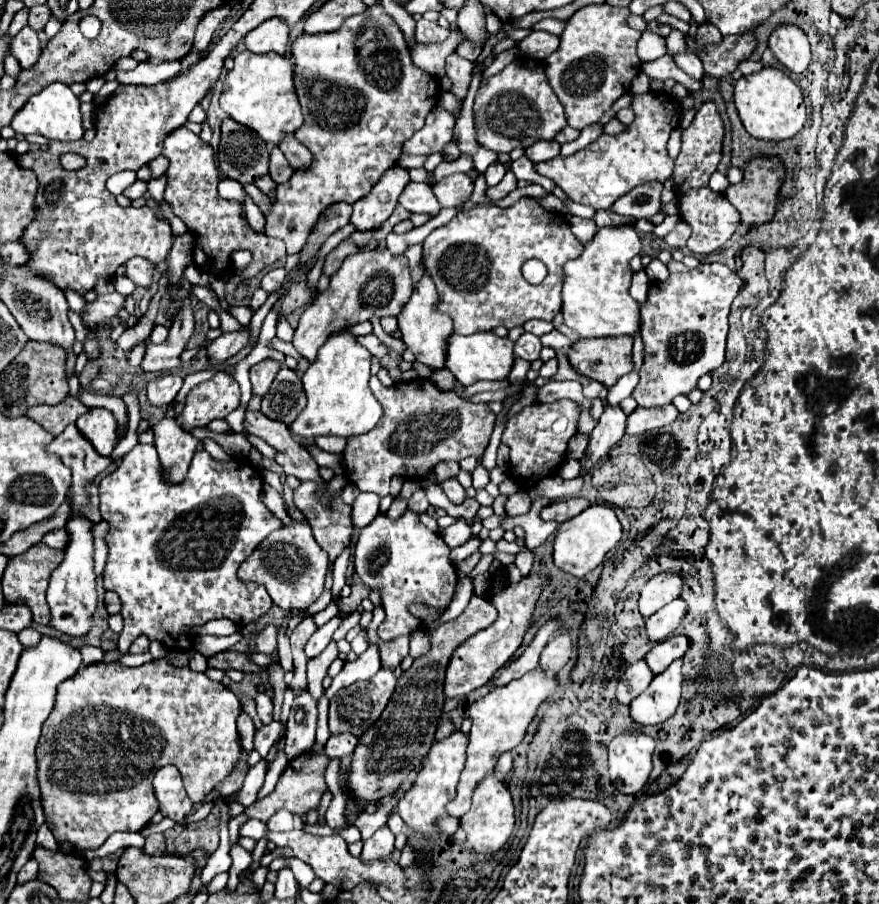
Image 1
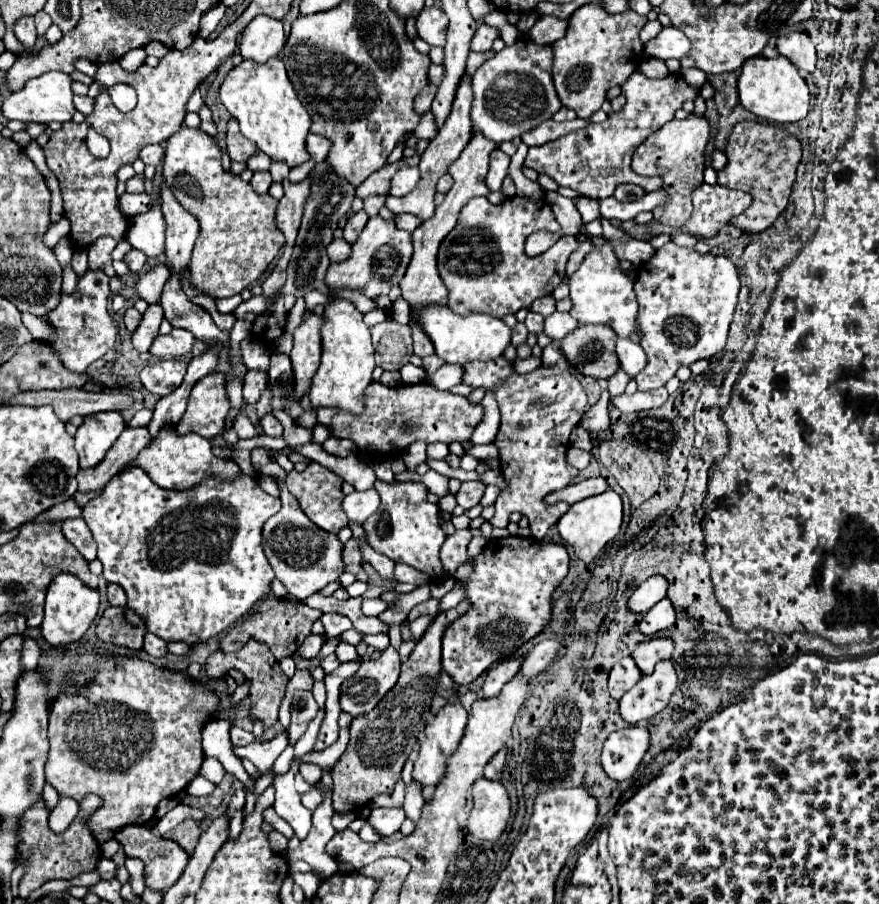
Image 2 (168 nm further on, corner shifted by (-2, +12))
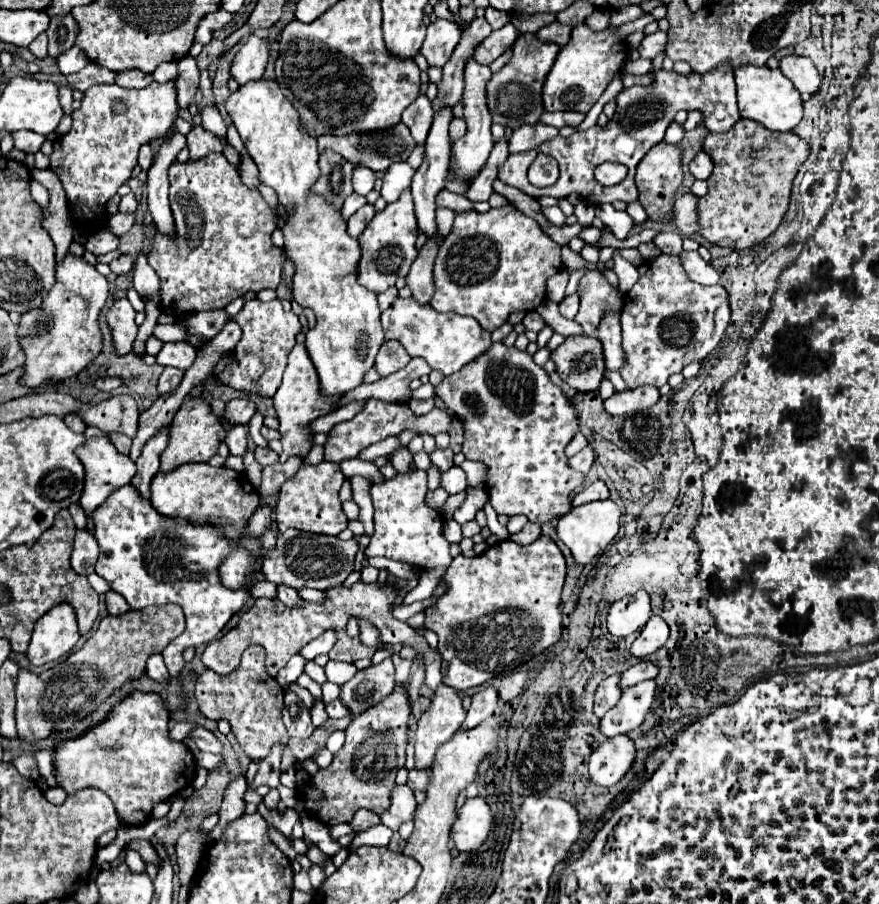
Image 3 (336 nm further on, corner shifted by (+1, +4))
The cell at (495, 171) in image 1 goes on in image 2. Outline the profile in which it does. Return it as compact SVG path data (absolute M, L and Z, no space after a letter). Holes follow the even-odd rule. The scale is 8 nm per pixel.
M496 148L490 154L490 170L486 176L488 190L500 190L502 180L506 178L506 172L508 172L508 164L510 164L510 156L506 156L500 148Z

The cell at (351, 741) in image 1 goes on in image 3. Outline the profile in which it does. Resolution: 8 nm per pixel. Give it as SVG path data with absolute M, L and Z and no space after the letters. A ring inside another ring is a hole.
M333 700L331 704L327 704L325 706L325 710L327 710L327 714L329 714L329 718L345 718L347 716L347 708L341 704L341 700Z

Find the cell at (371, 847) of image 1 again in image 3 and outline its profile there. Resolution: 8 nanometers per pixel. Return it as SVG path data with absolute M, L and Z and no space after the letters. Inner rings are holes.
M397 786L391 796L391 808L381 814L381 824L397 832L403 822L409 822L415 816L415 810L417 802L413 790L409 786Z

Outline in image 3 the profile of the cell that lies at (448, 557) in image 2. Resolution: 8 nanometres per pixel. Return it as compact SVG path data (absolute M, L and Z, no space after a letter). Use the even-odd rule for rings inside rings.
M539 536L533 544L529 546L521 546L521 544L515 544L513 540L501 540L497 544L489 546L486 552L475 556L475 558L467 558L463 554L455 556L453 562L449 564L447 572L443 574L441 582L447 586L447 592L437 600L437 604L433 604L431 608L425 610L425 628L433 630L437 636L439 636L439 652L441 652L441 658L443 658L443 682L455 690L469 690L469 688L475 688L475 686L481 686L483 682L495 678L495 676L501 676L505 672L511 672L515 670L519 664L531 660L533 656L541 654L543 650L547 650L549 646L553 646L559 638L561 638L561 610L559 610L559 604L561 604L561 590L563 590L563 580L565 580L565 558L561 554L561 550L557 548L557 544L547 538L547 536Z

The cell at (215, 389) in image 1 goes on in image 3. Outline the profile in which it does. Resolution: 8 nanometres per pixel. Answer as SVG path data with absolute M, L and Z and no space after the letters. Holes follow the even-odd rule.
M201 396L189 398L177 410L171 422L171 440L161 454L161 470L173 470L183 462L207 462L221 444L221 418L213 412L211 404Z

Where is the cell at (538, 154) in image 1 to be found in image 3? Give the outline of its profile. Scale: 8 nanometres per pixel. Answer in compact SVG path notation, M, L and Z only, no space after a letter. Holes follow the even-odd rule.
M537 122L537 126L521 126L511 136L509 152L515 154L515 152L537 150L537 146L541 146L547 140L553 140L555 136L559 136L559 130L553 126L545 126L541 122Z

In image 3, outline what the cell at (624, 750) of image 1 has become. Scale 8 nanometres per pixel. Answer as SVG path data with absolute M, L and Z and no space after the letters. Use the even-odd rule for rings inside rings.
M629 736L607 738L601 746L595 748L589 760L591 780L599 786L617 784L631 768L635 760L635 746Z

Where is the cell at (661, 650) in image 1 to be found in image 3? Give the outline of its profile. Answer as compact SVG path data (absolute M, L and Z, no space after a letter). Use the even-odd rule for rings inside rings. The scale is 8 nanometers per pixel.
M641 660L637 662L635 666L631 666L629 670L625 670L621 674L621 688L629 688L629 686L635 686L639 684L641 680L649 680L649 678L655 678L657 674L657 666L653 666L649 660Z

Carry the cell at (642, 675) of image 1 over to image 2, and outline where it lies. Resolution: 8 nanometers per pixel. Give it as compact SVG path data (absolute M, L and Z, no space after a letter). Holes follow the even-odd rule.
M632 656L622 658L622 660L610 670L610 678L608 678L610 696L612 696L614 700L620 700L640 678L642 678L642 672L638 670L638 666L636 666L636 662L632 660Z

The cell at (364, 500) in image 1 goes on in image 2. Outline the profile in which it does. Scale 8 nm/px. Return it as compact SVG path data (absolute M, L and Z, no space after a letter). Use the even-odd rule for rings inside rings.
M374 488L364 492L354 490L344 498L344 512L348 514L350 520L356 520L356 522L364 522L370 514L378 510L378 506L380 506L380 496L376 494Z

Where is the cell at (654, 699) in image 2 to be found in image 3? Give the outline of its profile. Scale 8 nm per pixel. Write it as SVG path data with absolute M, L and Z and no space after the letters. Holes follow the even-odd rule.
M645 680L627 688L617 706L613 706L601 718L601 732L611 738L619 734L629 734L631 730L641 726L645 714L651 710L655 690L657 690L655 680Z

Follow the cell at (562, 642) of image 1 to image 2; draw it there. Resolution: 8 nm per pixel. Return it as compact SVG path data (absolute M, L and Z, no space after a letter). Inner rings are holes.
M542 640L542 642L538 642L534 646L534 650L530 650L524 656L524 662L520 666L520 674L526 676L526 678L532 678L532 676L538 676L540 672L544 672L554 662L558 648L560 648L558 640Z

